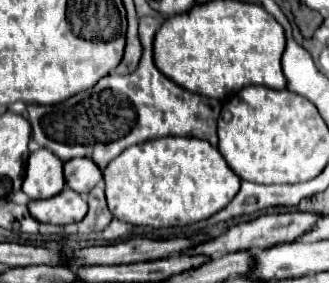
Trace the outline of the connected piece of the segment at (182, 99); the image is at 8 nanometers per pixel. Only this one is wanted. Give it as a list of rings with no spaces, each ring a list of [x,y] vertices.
[[[140,17],[138,35],[142,43],[142,59],[134,73],[110,73],[92,89],[82,91],[60,105],[28,105],[32,139],[40,147],[50,149],[62,161],[72,157],[88,157],[100,169],[104,169],[126,147],[156,137],[200,137],[216,147],[216,121],[220,115],[220,101],[190,93],[156,69],[152,59],[152,43],[160,25],[162,21],[158,17]]]

